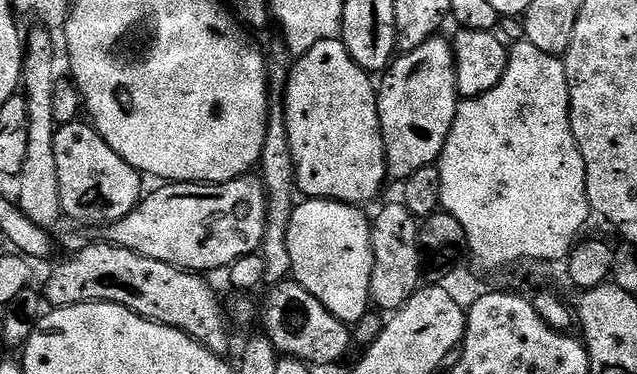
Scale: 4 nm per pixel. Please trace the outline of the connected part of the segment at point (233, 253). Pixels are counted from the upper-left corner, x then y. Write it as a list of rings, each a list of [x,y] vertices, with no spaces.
[[[256,176],[237,177],[221,185],[204,183],[165,183],[153,194],[146,196],[137,208],[126,217],[108,226],[108,240],[114,245],[135,251],[141,257],[150,257],[173,265],[176,269],[187,269],[190,273],[209,275],[212,269],[228,270],[229,266],[252,253],[258,252],[265,238],[267,205],[265,187]]]

